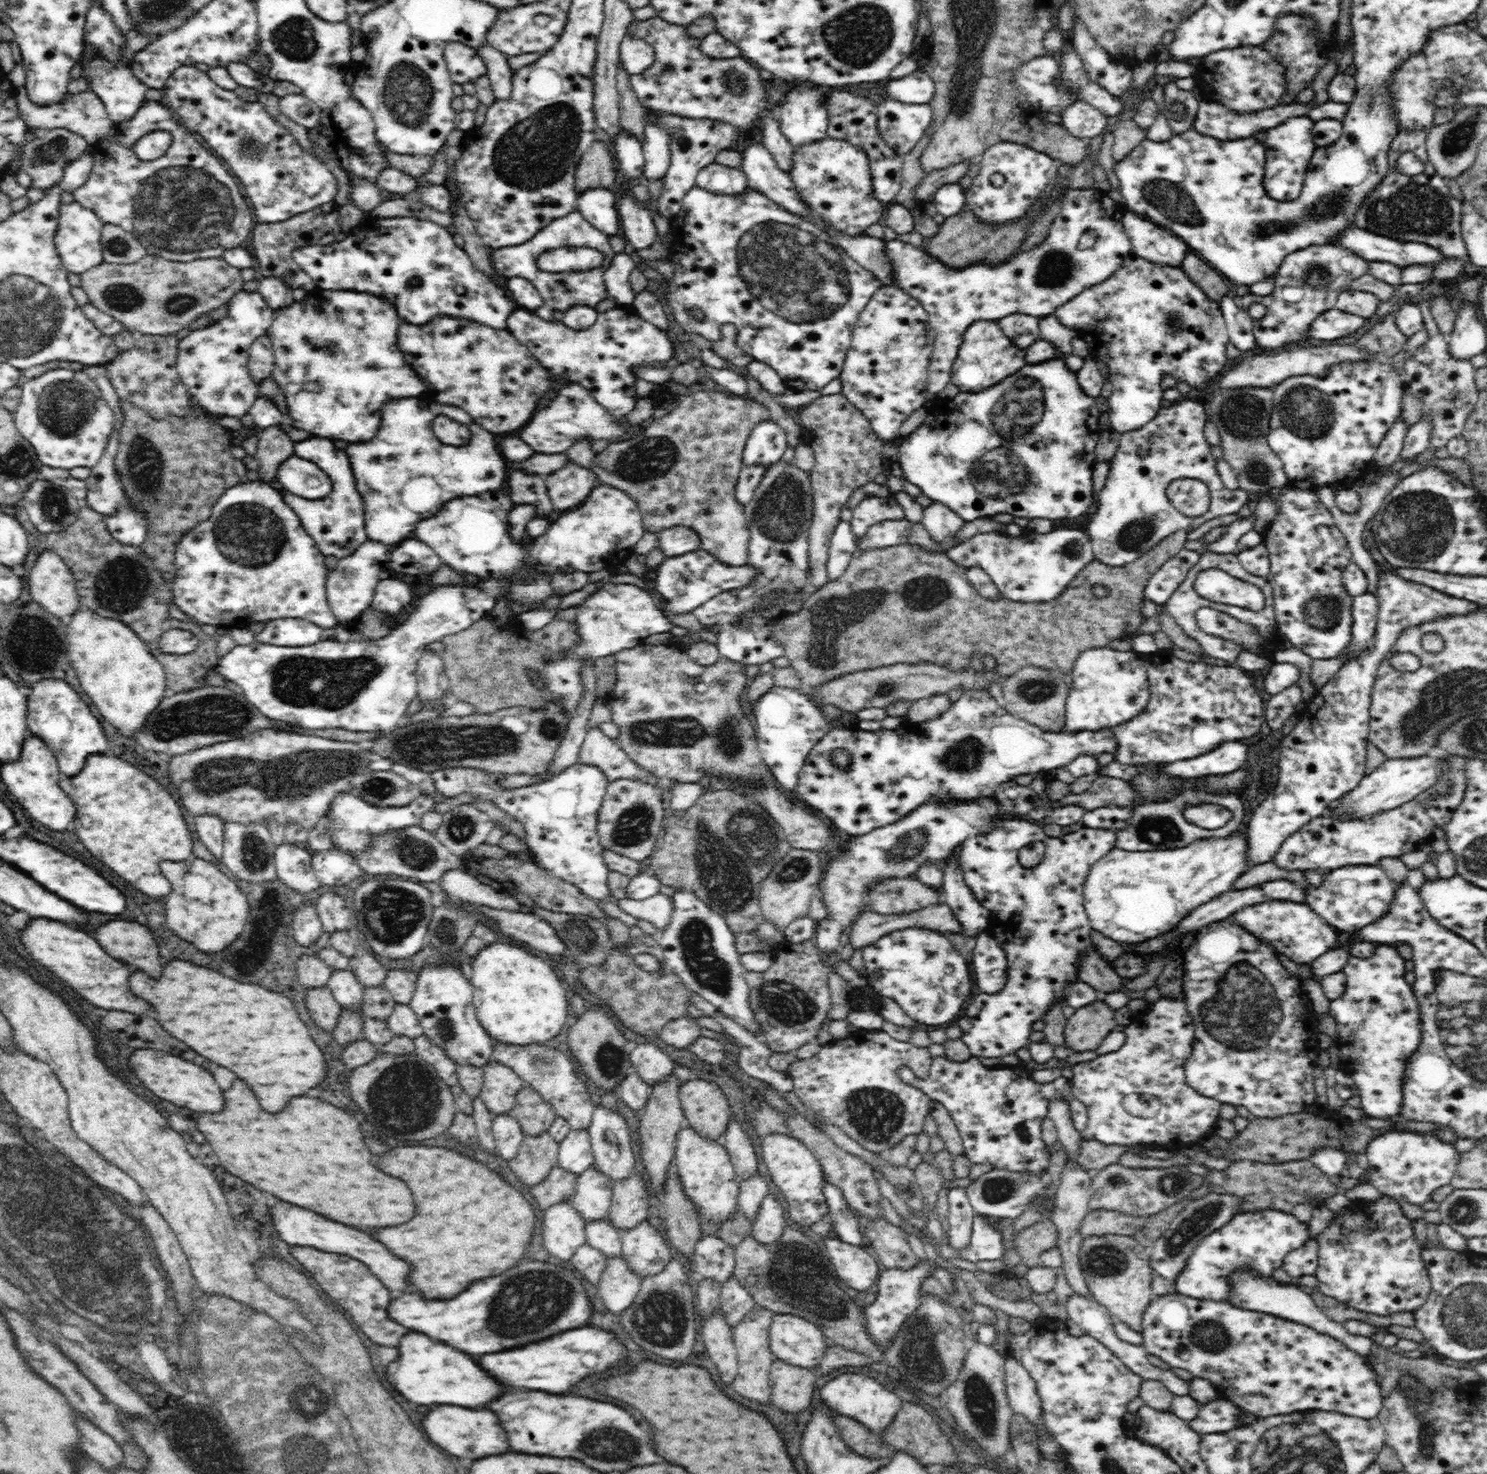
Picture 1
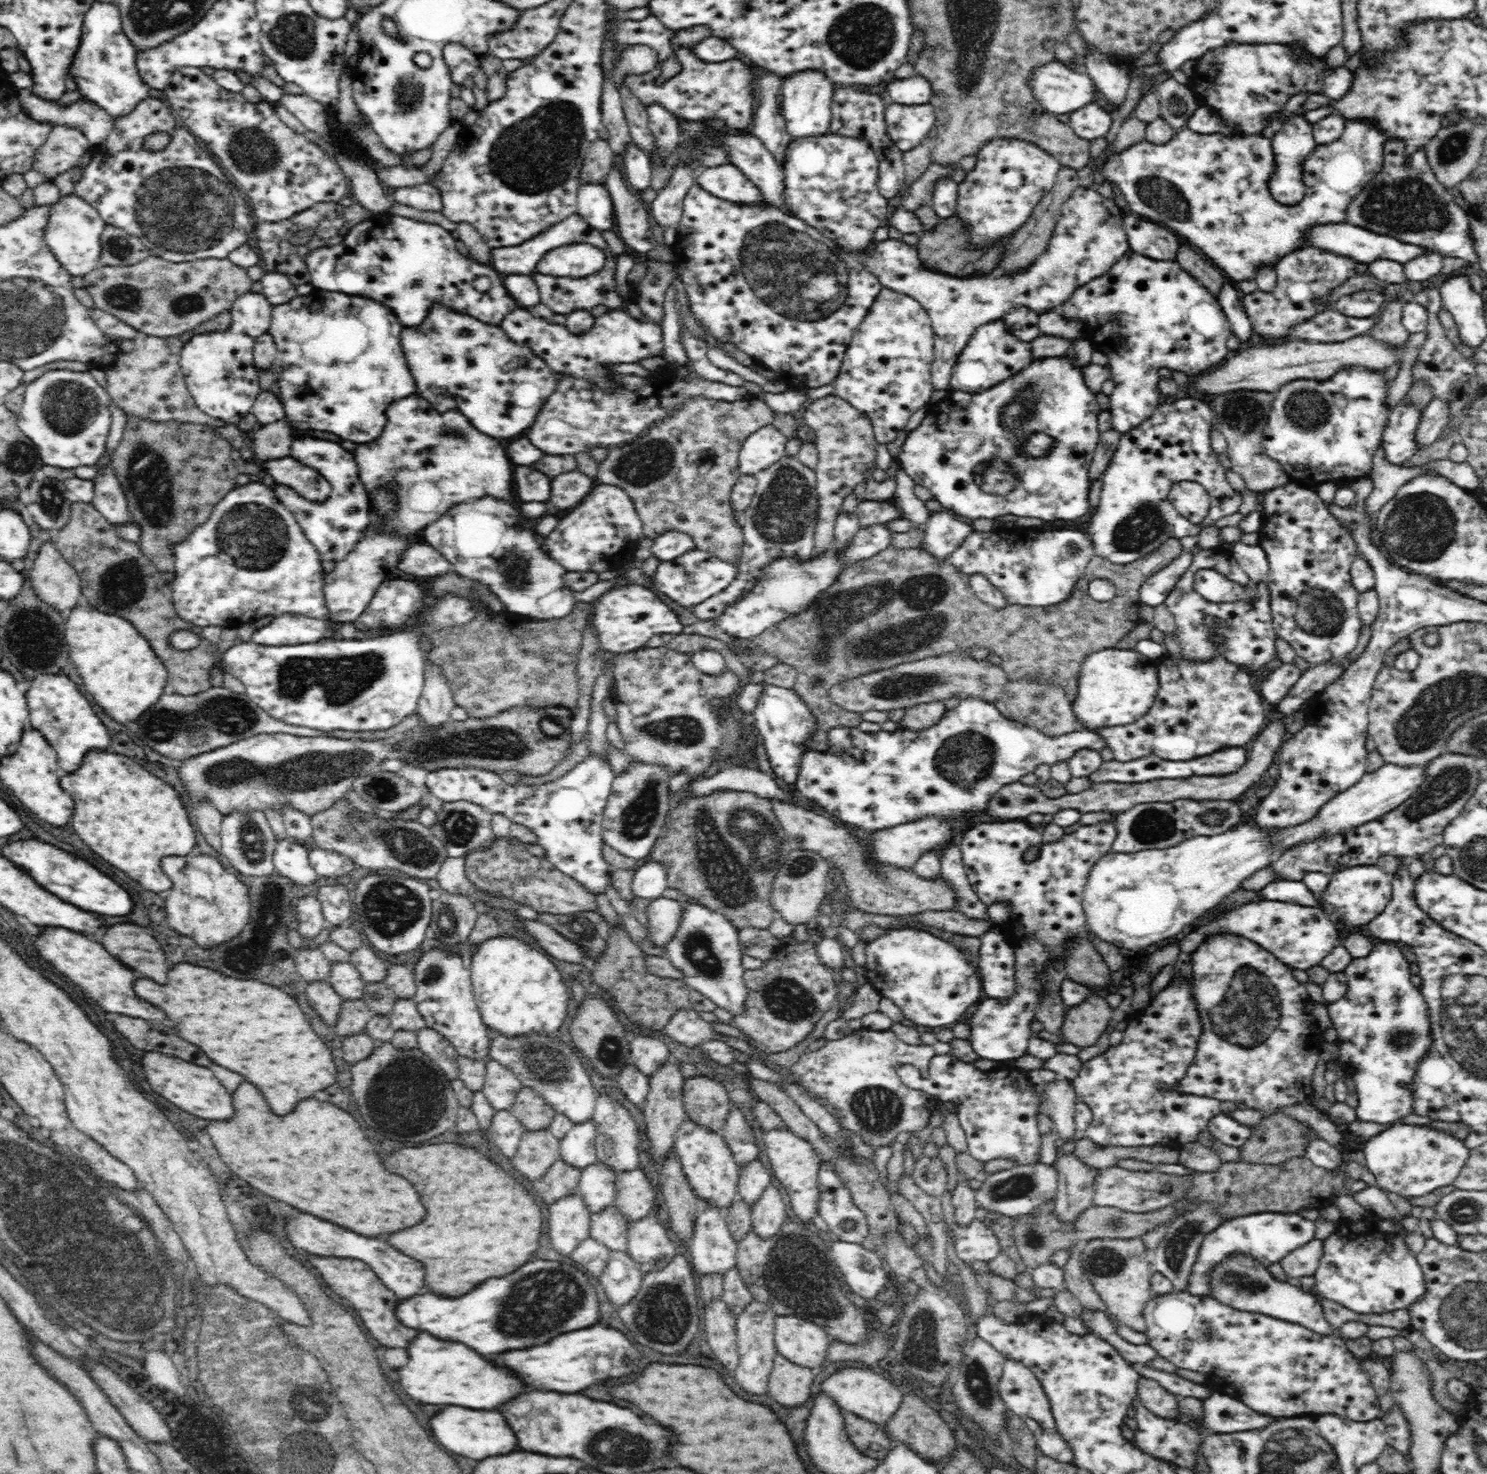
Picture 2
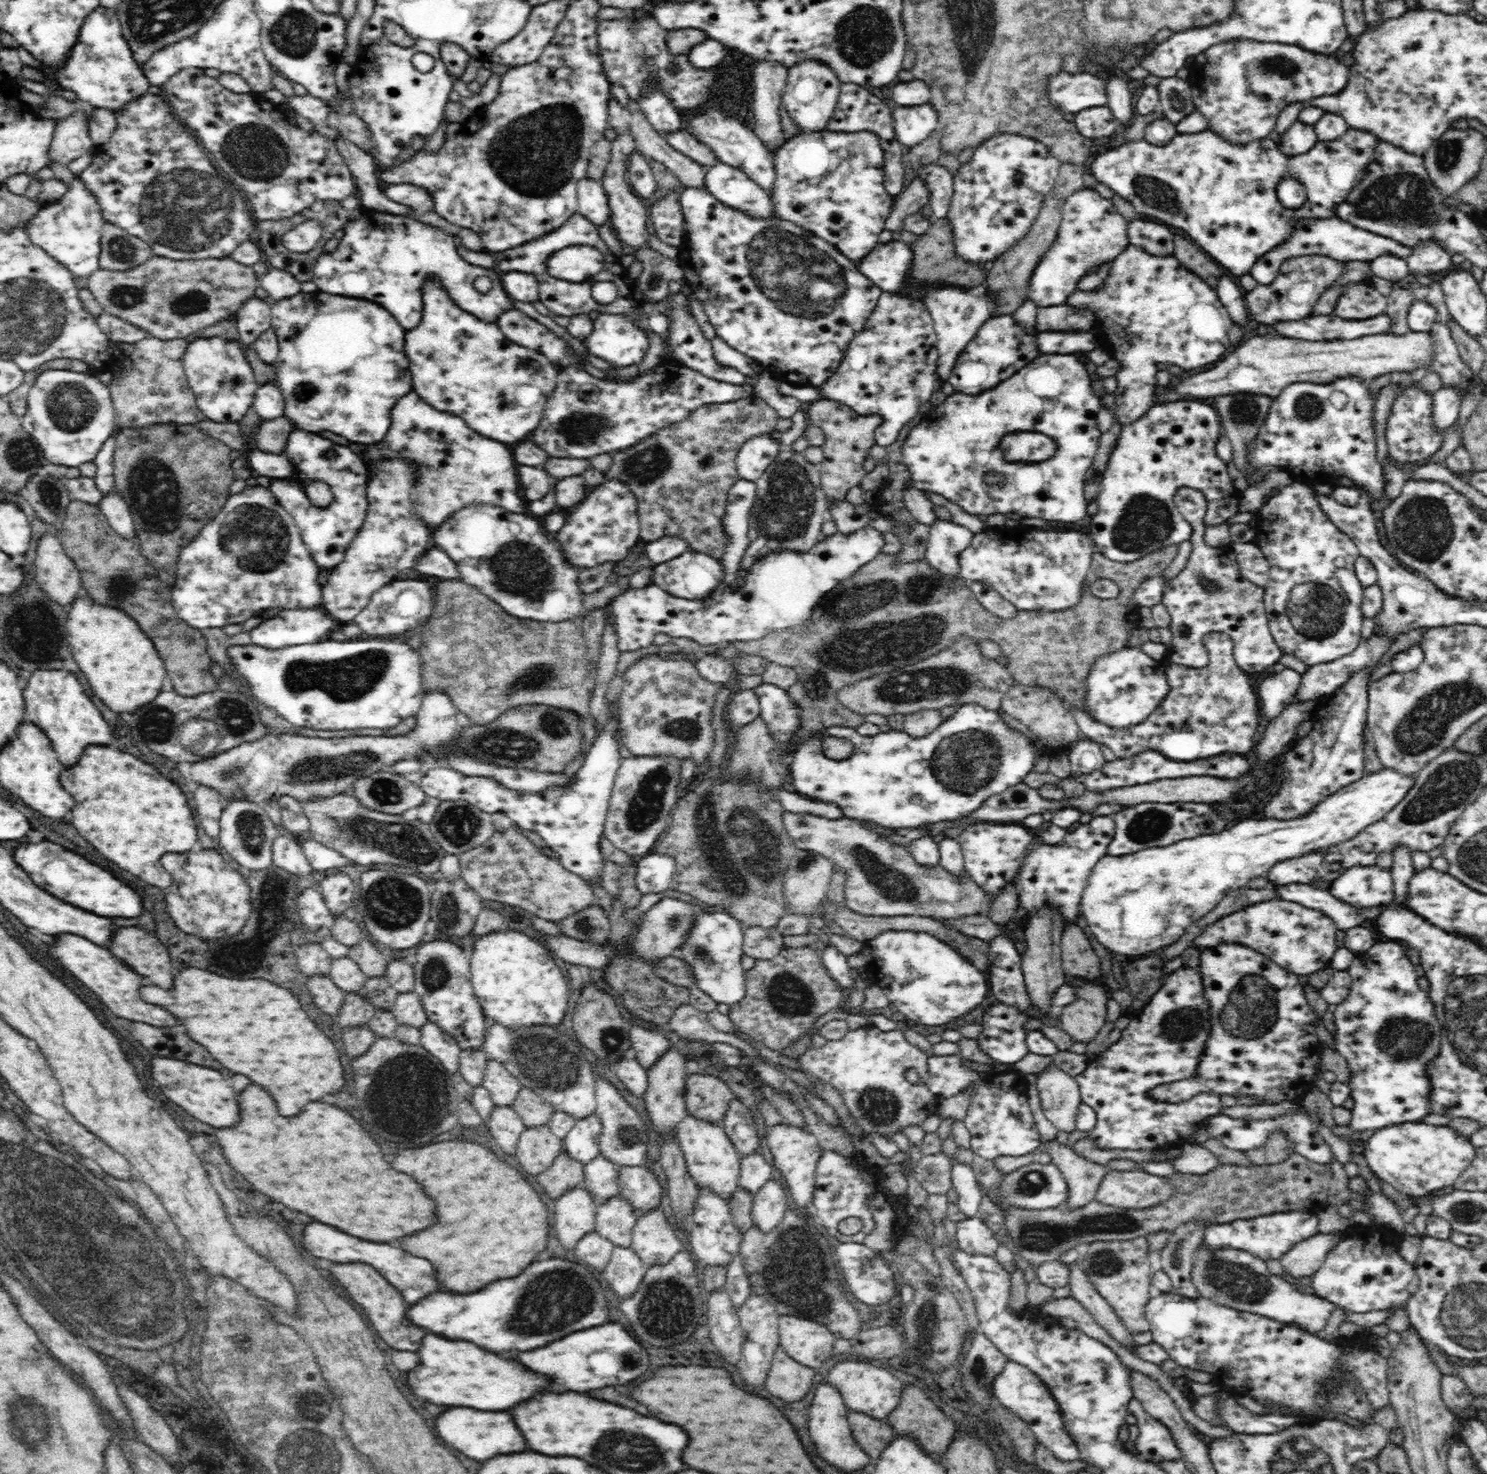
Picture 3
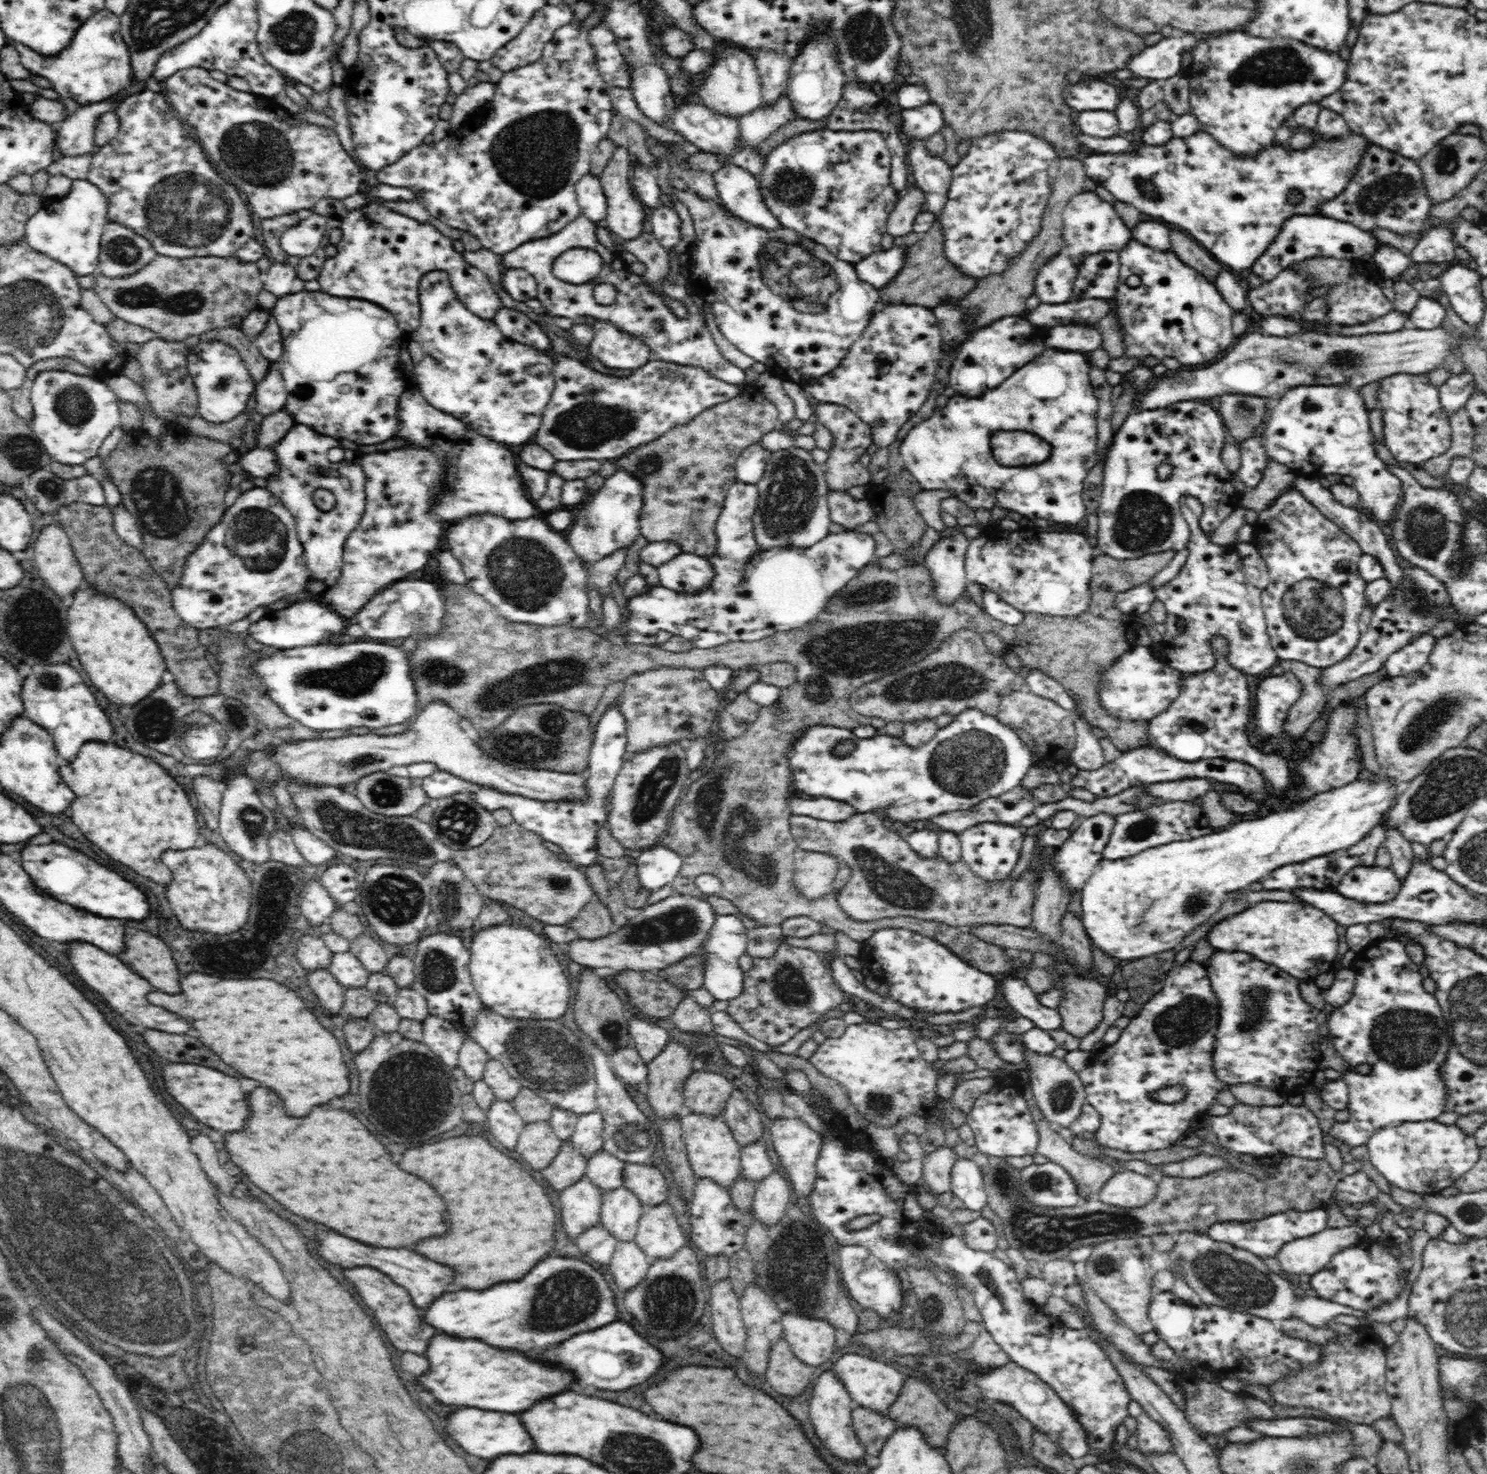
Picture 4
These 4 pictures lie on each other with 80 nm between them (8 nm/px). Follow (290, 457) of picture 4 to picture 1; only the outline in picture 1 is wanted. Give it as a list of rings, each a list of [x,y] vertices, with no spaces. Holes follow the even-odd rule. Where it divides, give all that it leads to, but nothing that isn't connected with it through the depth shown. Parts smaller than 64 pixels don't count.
[[[314,436],[295,443],[294,455],[314,462],[326,473],[326,476],[332,478],[332,491],[326,498],[308,500],[284,490],[280,493],[284,502],[300,518],[303,529],[314,539],[325,557],[346,558],[367,539],[367,536],[363,534],[365,531],[365,500],[362,499],[361,492],[357,489],[349,455],[344,454],[344,449],[337,448],[333,440]]]

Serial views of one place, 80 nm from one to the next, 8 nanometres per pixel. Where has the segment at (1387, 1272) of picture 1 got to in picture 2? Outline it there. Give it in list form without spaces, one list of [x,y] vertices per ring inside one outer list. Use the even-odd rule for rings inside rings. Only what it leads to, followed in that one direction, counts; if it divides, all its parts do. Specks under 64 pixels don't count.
[[[1369,1214],[1368,1219],[1359,1221],[1343,1221],[1336,1232],[1323,1239],[1322,1260],[1313,1274],[1315,1283],[1313,1292],[1326,1300],[1337,1302],[1354,1312],[1360,1314],[1384,1314],[1400,1308],[1407,1309],[1420,1295],[1424,1293],[1424,1280],[1422,1267],[1406,1245],[1407,1231],[1396,1219],[1384,1219]]]

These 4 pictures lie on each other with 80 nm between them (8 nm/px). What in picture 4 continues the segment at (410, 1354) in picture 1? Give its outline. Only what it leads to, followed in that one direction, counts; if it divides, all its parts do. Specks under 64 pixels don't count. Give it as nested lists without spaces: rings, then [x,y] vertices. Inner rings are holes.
[[[438,1333],[434,1346],[430,1346],[430,1368],[426,1374],[418,1376],[418,1382],[442,1404],[472,1406],[480,1410],[502,1410],[502,1412],[522,1412],[528,1410],[542,1398],[564,1392],[574,1380],[566,1370],[552,1366],[542,1366],[528,1360],[524,1354],[498,1350],[480,1340],[458,1340],[446,1333]]]

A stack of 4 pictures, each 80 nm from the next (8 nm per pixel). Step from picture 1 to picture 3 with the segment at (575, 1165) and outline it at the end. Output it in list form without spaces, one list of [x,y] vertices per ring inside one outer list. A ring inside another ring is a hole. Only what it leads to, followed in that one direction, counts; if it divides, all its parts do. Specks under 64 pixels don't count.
[[[596,1114],[579,1119],[576,1126],[563,1138],[565,1153],[582,1164],[588,1164],[599,1155],[601,1129],[602,1124]]]

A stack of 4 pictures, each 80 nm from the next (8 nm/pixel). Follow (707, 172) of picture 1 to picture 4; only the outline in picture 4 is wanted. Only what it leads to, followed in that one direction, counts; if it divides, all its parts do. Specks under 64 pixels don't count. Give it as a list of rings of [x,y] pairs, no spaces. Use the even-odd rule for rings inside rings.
[[[728,164],[722,169],[713,172],[712,178],[715,182],[716,190],[725,208],[732,214],[739,216],[747,224],[754,225],[755,228],[766,229],[766,232],[772,232],[779,227],[778,219],[772,215],[770,209],[763,204],[759,196],[759,188],[755,175],[750,174],[744,168]]]

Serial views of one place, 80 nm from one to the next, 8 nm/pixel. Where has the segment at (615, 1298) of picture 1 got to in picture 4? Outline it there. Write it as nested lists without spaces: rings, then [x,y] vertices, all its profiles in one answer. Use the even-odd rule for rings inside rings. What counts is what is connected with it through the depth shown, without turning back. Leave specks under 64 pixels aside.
[[[634,1240],[619,1241],[607,1269],[616,1286],[626,1292],[642,1282],[652,1263]]]

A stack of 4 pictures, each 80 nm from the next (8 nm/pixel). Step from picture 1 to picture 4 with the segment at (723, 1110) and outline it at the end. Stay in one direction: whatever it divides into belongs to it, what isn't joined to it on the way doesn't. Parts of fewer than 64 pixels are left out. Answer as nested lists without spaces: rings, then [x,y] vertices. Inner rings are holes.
[[[693,1071],[684,1088],[686,1111],[708,1116],[722,1116],[727,1100],[735,1089],[722,1075],[711,1071]]]

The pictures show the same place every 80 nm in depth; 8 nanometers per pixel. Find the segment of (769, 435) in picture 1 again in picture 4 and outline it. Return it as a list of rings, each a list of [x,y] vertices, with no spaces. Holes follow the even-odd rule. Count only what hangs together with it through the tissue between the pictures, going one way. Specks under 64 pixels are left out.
[[[760,441],[744,449],[735,462],[737,480],[746,484],[755,485],[764,474],[767,459],[772,451],[762,446]]]

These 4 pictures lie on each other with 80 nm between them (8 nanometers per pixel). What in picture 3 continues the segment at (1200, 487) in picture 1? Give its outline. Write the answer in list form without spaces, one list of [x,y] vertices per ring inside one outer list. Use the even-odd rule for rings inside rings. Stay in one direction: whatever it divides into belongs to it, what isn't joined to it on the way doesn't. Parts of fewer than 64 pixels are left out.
[[[1178,489],[1174,503],[1179,514],[1191,525],[1193,532],[1189,539],[1192,540],[1192,550],[1186,567],[1166,584],[1166,590],[1162,594],[1161,603],[1169,612],[1169,629],[1173,635],[1172,644],[1167,648],[1166,660],[1188,668],[1202,668],[1209,661],[1209,636],[1223,633],[1231,639],[1233,657],[1240,669],[1245,673],[1266,670],[1268,666],[1279,662],[1281,652],[1268,627],[1264,587],[1255,585],[1242,576],[1234,552],[1232,566],[1220,566],[1222,550],[1214,550],[1212,546],[1204,544],[1207,500],[1198,489]],[[1208,583],[1212,583],[1212,586],[1207,586]]]

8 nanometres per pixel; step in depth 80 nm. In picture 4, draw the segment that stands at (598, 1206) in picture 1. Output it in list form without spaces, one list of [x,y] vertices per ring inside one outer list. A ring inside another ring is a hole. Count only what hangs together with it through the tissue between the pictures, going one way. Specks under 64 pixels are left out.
[[[600,1149],[588,1159],[585,1177],[590,1179],[592,1184],[600,1187],[603,1193],[606,1193],[623,1186],[623,1166],[625,1164],[623,1160]]]

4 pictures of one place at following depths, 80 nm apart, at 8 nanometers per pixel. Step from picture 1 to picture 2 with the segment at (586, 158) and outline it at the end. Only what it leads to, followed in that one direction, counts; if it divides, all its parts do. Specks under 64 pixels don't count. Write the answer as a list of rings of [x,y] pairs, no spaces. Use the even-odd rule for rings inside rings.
[[[598,138],[589,146],[589,153],[586,154],[585,164],[580,172],[580,183],[602,183],[606,179],[607,172],[614,163],[614,152],[609,142]]]

